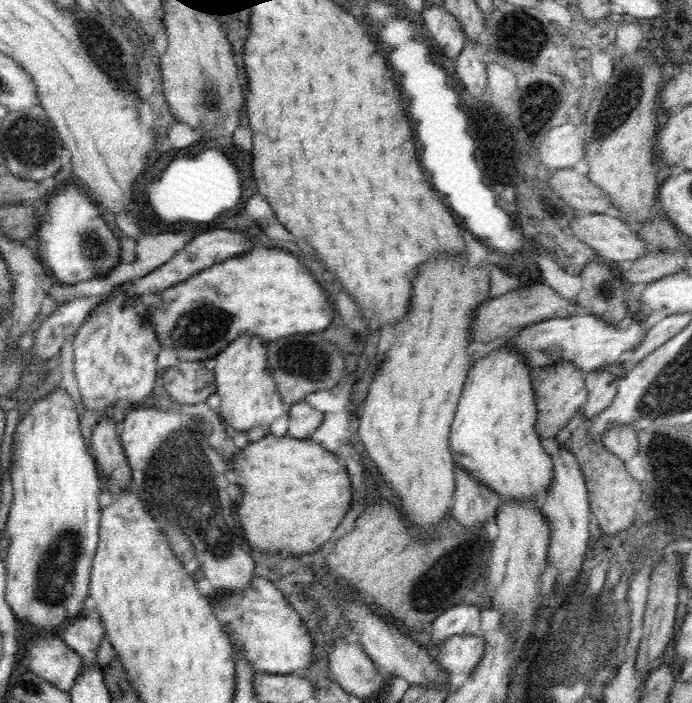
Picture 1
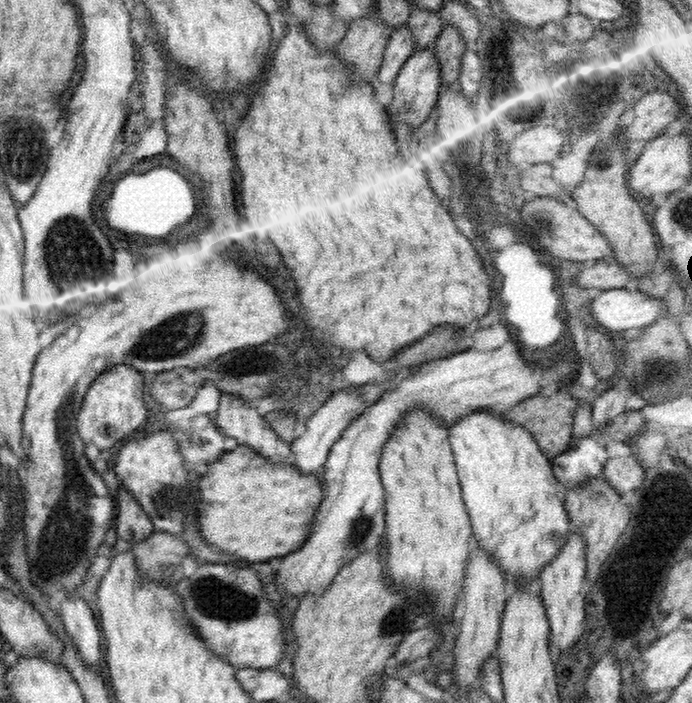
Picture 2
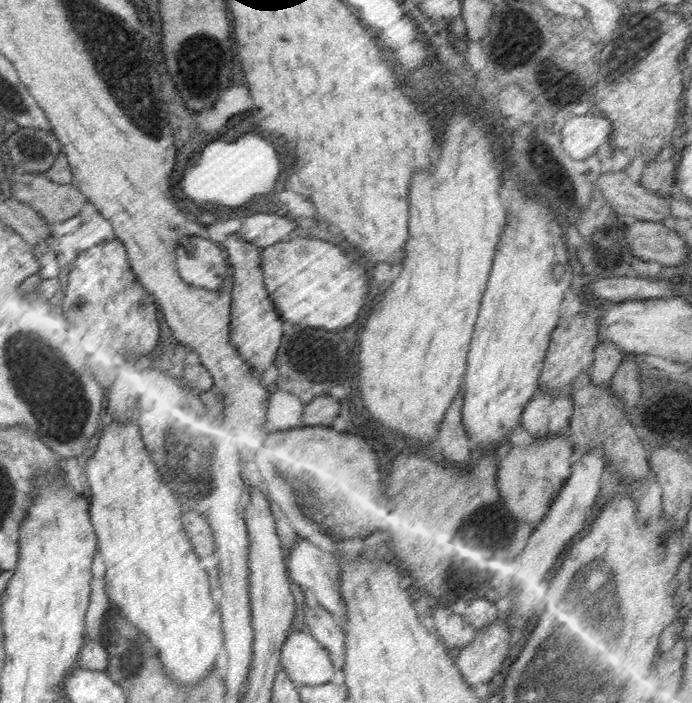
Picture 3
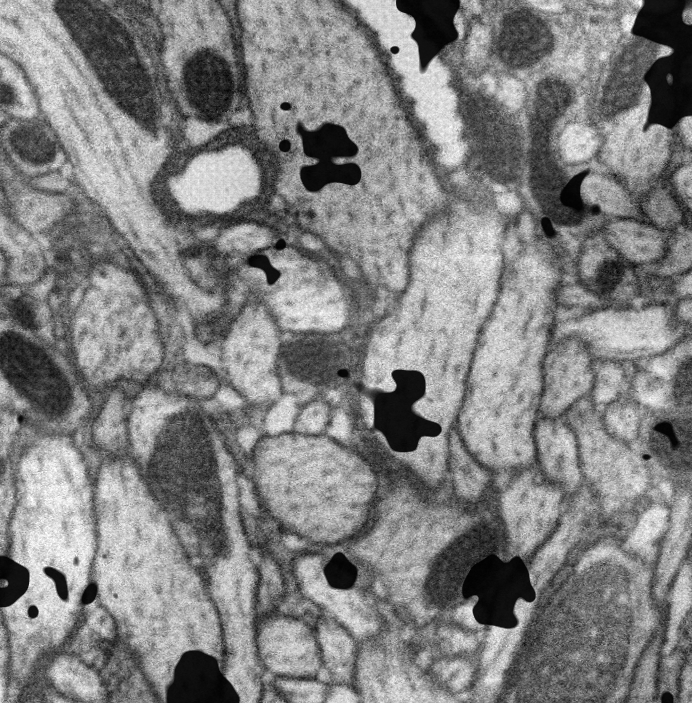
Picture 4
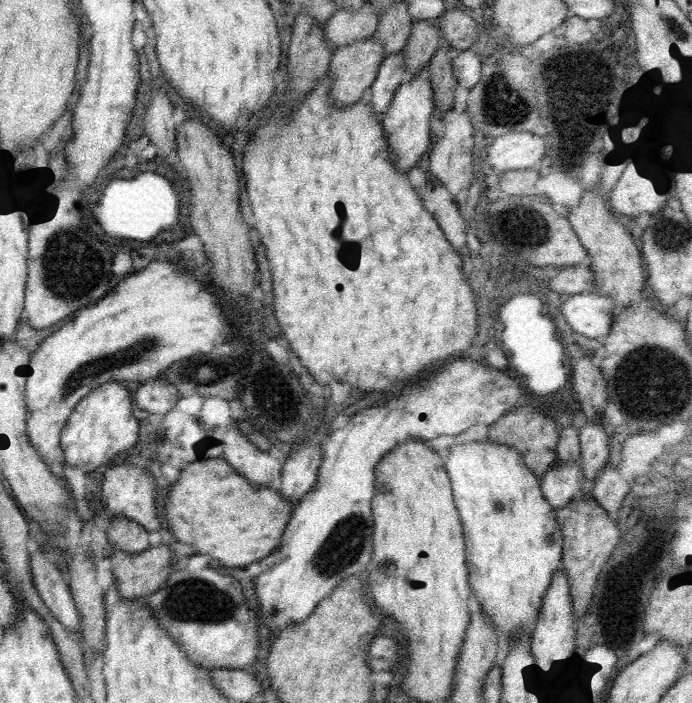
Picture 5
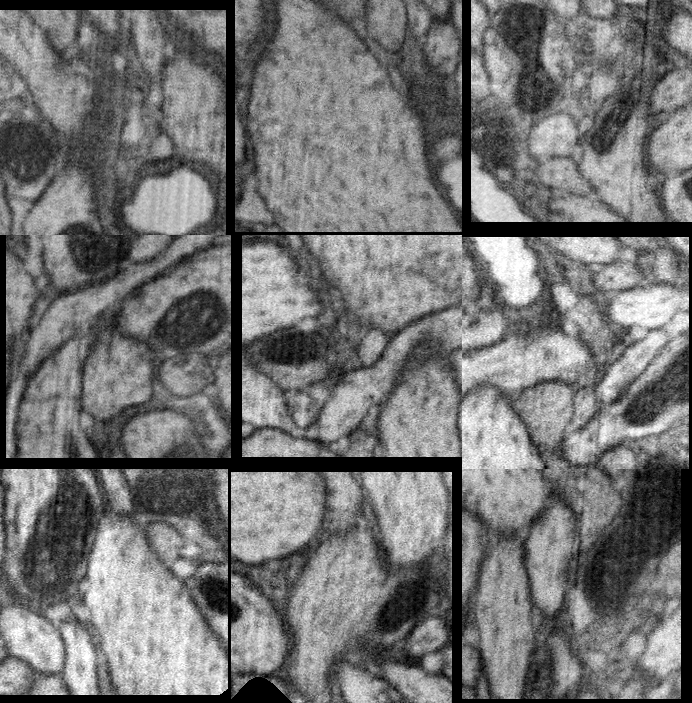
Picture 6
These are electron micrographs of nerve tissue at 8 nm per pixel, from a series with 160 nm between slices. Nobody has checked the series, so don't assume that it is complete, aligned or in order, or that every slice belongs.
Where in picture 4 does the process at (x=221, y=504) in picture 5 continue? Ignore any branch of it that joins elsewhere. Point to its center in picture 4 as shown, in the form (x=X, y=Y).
(x=308, y=483)

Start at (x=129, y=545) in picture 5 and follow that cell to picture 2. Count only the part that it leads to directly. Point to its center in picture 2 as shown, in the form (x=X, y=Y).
(x=133, y=526)

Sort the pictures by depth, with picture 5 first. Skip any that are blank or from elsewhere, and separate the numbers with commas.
5, 2, 6, 1, 4, 3

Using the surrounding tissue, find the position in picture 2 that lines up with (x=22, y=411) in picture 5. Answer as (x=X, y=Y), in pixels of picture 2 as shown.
(x=29, y=408)

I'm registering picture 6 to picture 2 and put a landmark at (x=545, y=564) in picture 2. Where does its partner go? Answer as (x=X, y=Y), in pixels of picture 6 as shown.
(x=526, y=563)

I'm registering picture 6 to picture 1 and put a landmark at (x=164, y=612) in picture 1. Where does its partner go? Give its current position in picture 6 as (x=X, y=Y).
(x=160, y=604)

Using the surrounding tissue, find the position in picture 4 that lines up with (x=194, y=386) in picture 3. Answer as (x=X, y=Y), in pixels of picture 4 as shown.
(x=199, y=388)

